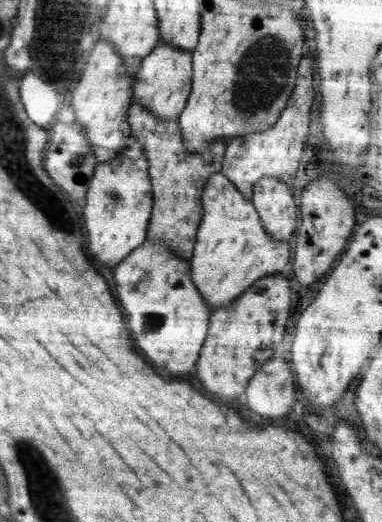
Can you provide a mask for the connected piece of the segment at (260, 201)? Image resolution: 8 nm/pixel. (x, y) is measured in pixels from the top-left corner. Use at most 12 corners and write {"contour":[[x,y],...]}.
{"contour":[[264,176],[251,200],[272,241],[294,238],[300,211],[288,185]]}

